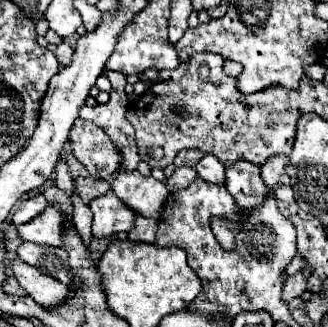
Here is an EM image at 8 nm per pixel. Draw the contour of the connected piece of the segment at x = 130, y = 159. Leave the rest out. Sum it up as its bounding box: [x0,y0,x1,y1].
[79,72,139,170]

